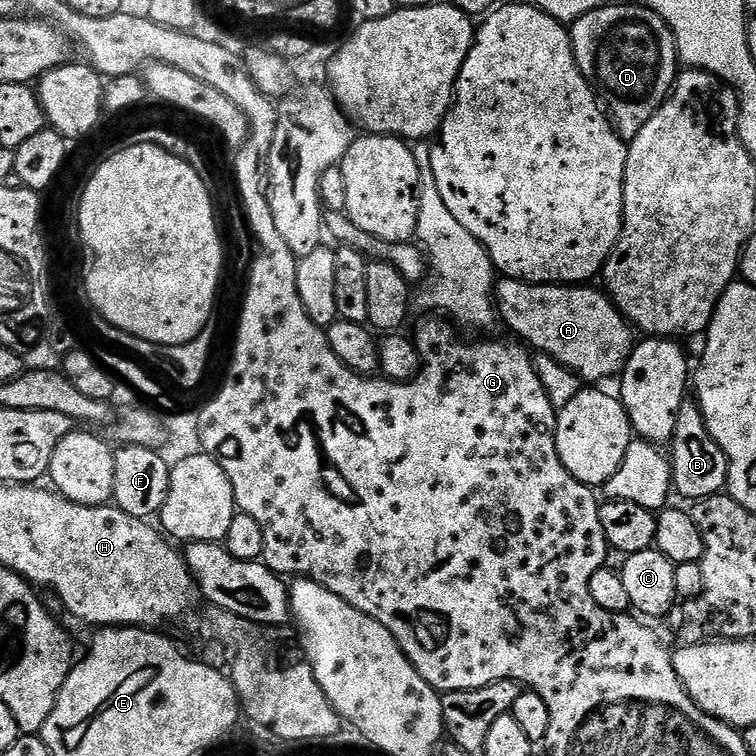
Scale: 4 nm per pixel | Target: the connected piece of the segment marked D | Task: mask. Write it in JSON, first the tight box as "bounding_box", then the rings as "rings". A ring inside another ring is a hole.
{"bounding_box":[570,2,678,142],"rings":[[[610,2],[571,21],[570,35],[578,66],[589,84],[596,89],[611,119],[612,127],[620,133],[624,141],[631,142],[638,134],[638,130],[642,130],[642,126],[646,126],[650,118],[654,118],[657,110],[671,96],[678,79],[678,57],[674,34],[668,29],[667,22],[654,10],[643,8],[638,2],[632,4]]]}

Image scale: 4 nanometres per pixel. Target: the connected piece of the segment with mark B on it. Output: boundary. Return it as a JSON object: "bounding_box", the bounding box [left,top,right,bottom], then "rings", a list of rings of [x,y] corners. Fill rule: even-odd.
{"bounding_box":[671,399,728,502],"rings":[[[685,399],[682,410],[678,410],[678,426],[674,426],[671,448],[672,482],[677,497],[685,496],[688,502],[695,502],[725,491],[728,483],[728,459],[722,446],[714,442],[695,399]]]}

